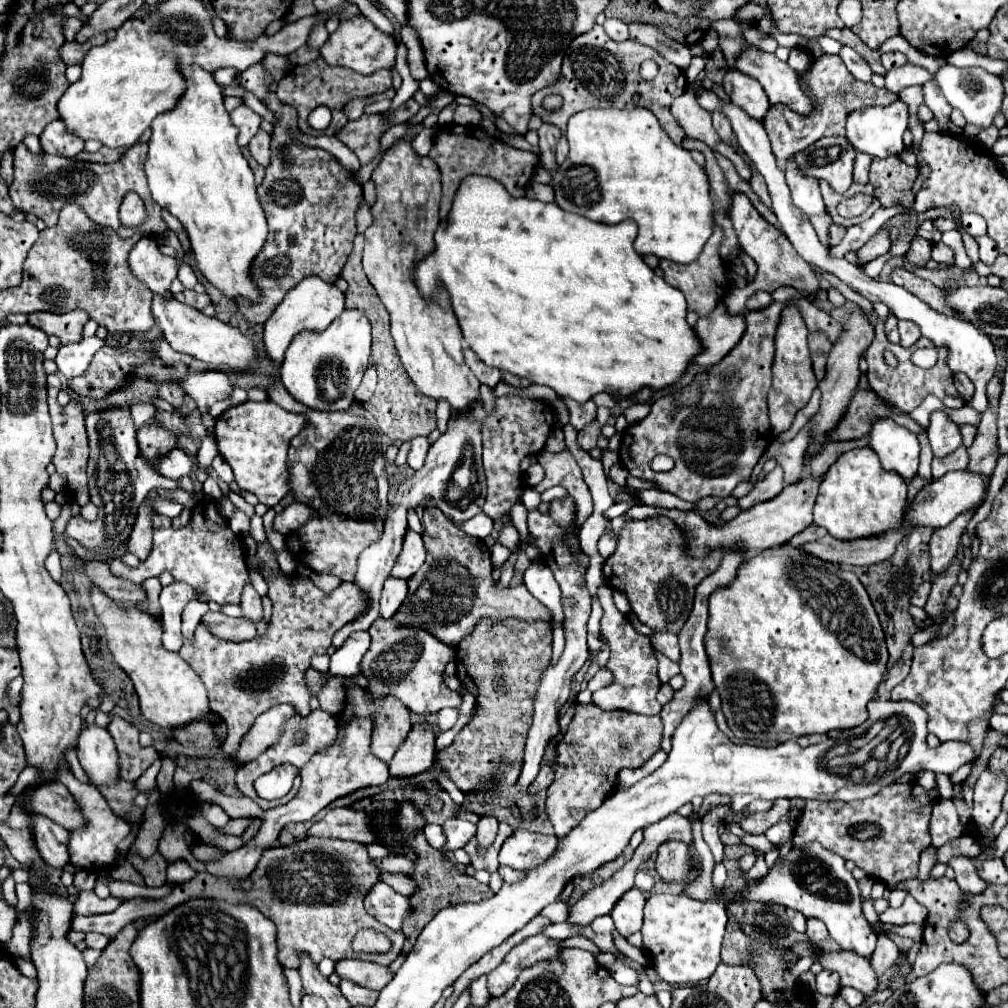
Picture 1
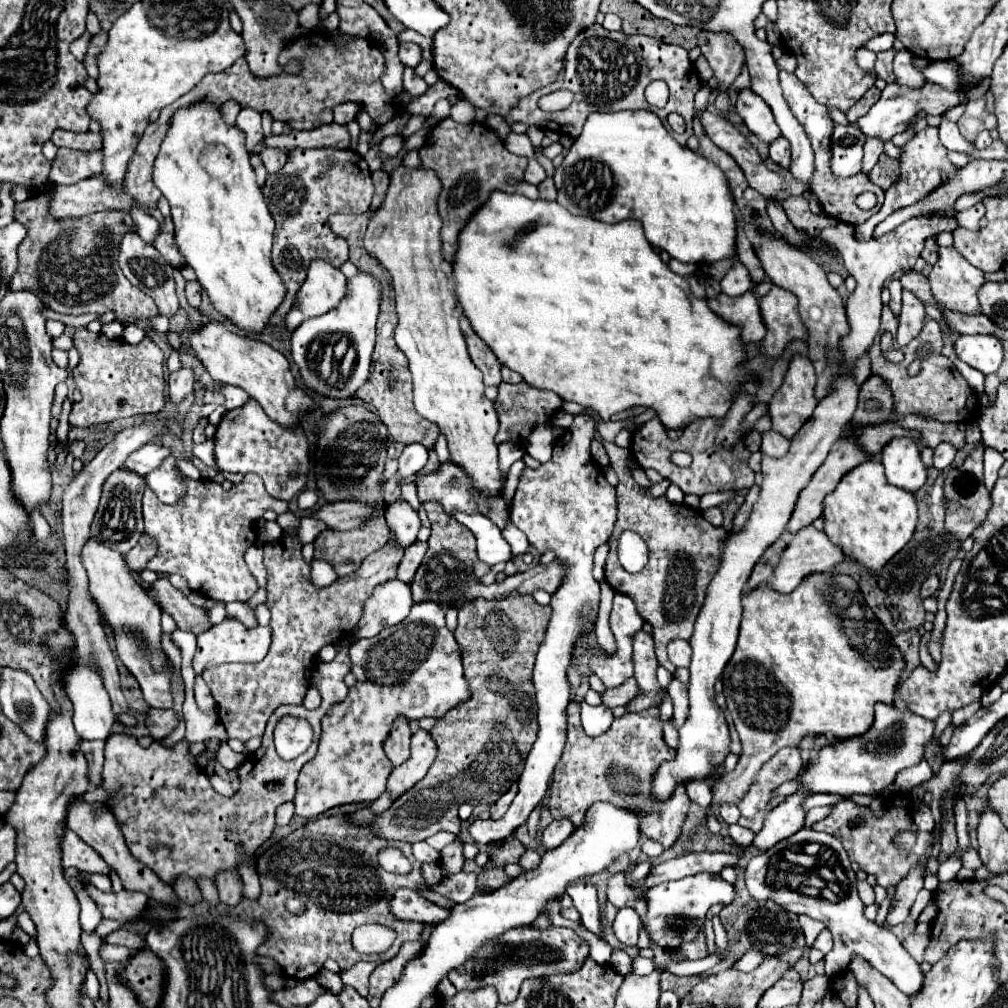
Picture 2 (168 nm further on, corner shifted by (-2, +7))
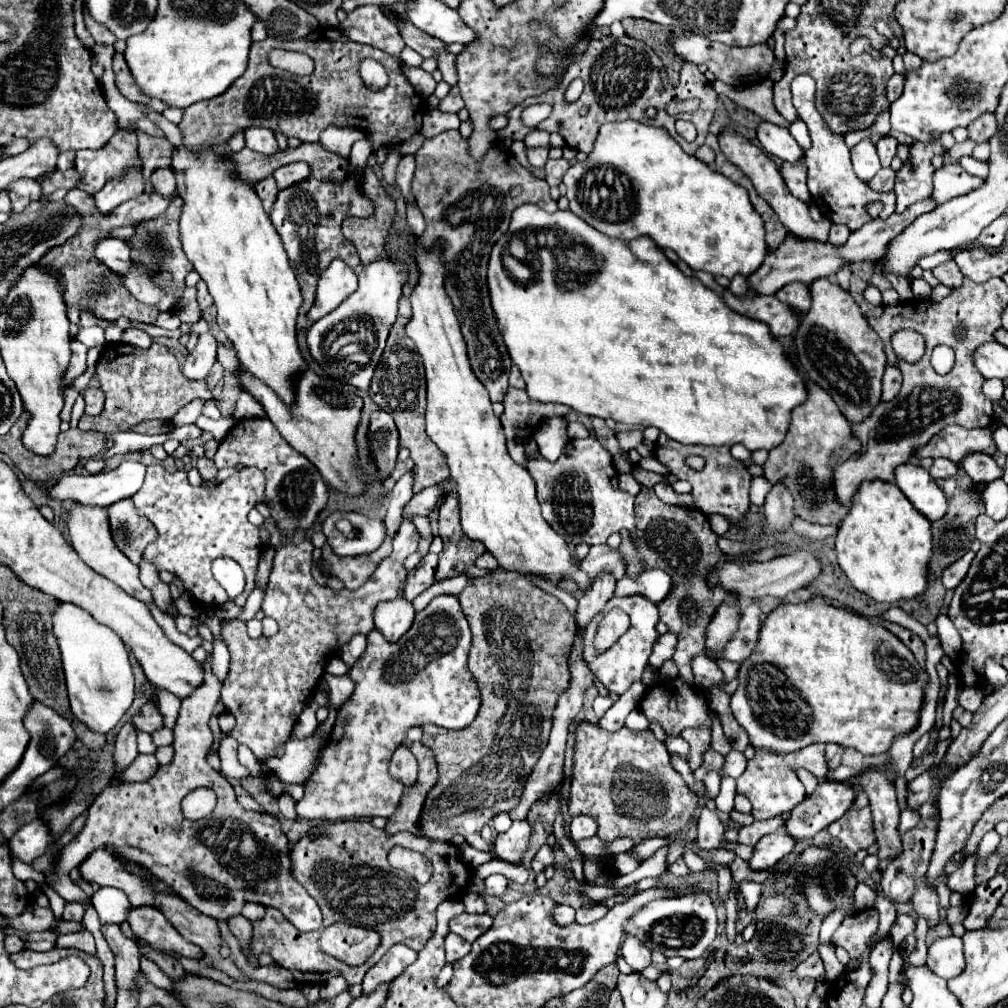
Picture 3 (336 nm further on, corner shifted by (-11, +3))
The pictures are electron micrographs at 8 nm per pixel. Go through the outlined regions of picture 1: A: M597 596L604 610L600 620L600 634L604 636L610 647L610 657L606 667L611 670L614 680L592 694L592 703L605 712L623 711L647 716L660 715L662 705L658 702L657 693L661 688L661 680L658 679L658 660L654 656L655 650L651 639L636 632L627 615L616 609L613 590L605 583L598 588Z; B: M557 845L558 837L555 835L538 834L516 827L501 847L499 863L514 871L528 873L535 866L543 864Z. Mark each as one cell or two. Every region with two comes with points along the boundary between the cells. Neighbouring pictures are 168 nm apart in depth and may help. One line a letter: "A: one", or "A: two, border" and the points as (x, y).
A: one
B: one

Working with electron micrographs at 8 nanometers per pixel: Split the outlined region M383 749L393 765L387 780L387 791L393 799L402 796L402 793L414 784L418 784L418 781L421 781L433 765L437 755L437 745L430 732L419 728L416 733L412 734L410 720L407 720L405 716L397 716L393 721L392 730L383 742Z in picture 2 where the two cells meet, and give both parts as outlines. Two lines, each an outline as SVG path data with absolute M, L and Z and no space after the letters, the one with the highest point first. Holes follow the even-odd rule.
M397 716L392 730L383 742L383 749L393 766L403 765L411 753L410 720L405 716Z
M419 728L411 735L411 753L403 765L393 766L387 780L387 791L391 798L402 796L407 789L418 784L433 765L437 755L437 745L430 732Z

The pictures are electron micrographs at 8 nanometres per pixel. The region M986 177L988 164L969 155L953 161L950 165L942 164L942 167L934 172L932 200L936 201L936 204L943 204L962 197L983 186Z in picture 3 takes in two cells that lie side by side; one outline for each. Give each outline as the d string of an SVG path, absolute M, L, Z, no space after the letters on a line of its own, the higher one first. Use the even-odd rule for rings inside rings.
M967 155L958 159L957 162L959 162L963 170L967 171L970 175L974 175L984 180L988 177L988 164L985 161L978 161Z
M957 161L950 165L942 164L941 168L937 168L933 182L932 200L936 201L936 204L947 203L984 185L984 179L970 175Z

